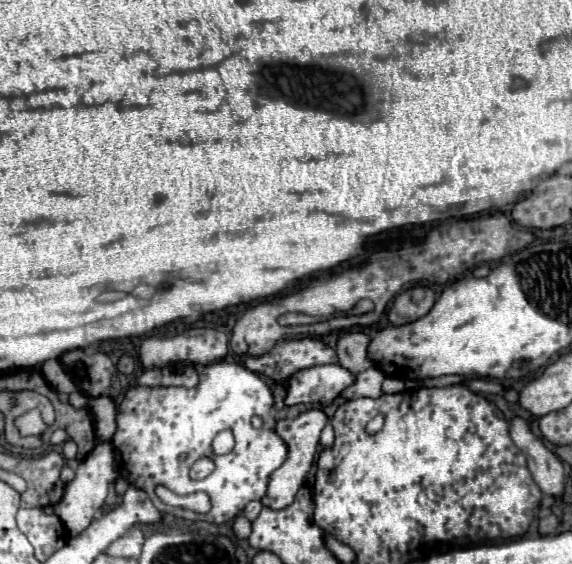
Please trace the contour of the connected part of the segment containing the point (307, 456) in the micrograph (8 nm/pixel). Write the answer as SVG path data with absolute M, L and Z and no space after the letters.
M312 408L304 414L300 414L298 418L294 420L278 420L276 422L276 432L280 434L280 438L288 444L288 458L286 462L270 476L270 484L268 484L268 492L266 496L262 498L262 504L268 506L268 508L274 508L274 510L280 510L280 508L286 508L288 504L292 504L298 488L302 486L308 470L312 468L312 462L314 462L314 454L316 454L316 448L318 448L318 442L320 442L320 434L324 430L324 426L328 424L328 414L320 408Z

